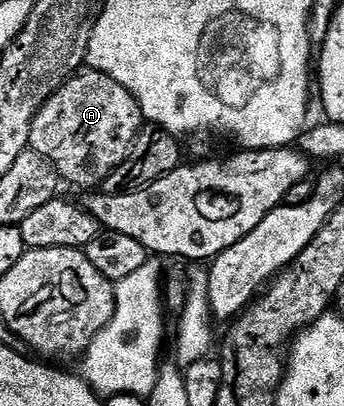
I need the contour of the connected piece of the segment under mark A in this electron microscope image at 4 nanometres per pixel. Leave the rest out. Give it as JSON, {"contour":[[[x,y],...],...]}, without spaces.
{"contour":[[[83,70],[62,84],[41,106],[33,118],[29,148],[49,158],[60,181],[67,183],[68,180],[75,188],[95,190],[125,162],[144,127],[139,103],[121,82],[103,72]]]}

